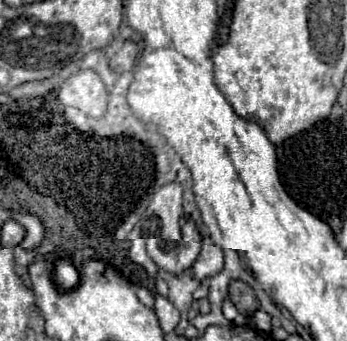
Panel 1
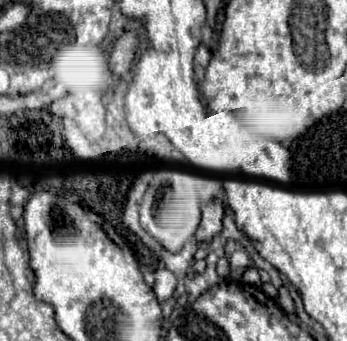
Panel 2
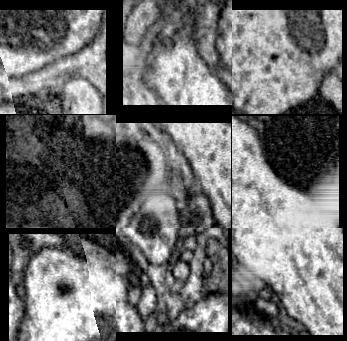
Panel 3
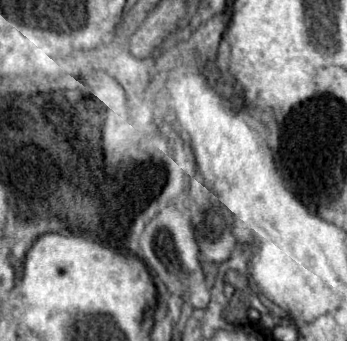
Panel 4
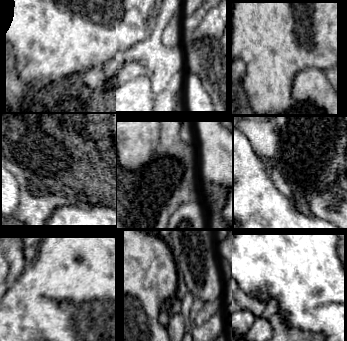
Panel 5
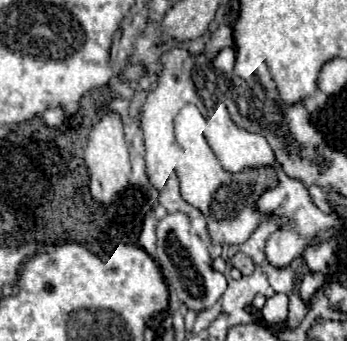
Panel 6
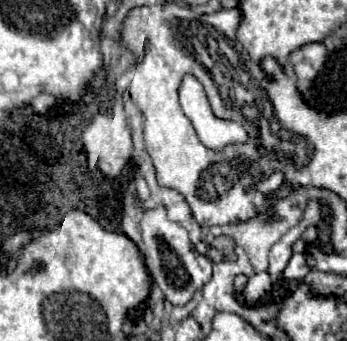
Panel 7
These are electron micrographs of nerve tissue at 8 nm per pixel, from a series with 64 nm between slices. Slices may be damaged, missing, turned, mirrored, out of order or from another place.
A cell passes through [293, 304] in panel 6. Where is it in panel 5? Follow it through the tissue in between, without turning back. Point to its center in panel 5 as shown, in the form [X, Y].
[261, 333]

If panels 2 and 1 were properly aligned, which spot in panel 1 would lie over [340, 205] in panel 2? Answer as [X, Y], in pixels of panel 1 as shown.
[330, 247]

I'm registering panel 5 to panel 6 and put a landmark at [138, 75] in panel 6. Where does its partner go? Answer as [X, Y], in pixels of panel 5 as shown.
[171, 40]

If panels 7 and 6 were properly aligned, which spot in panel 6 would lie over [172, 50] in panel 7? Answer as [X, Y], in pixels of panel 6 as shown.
[172, 85]

